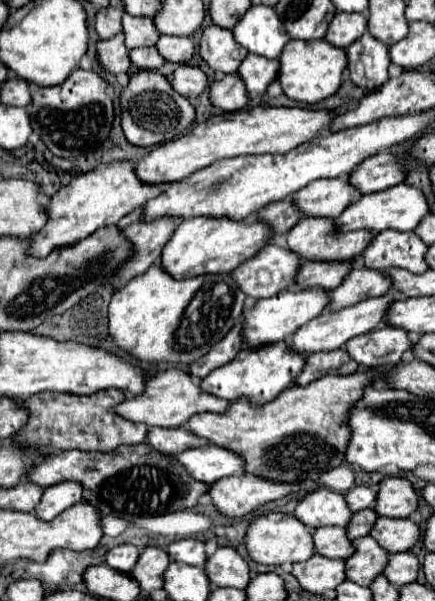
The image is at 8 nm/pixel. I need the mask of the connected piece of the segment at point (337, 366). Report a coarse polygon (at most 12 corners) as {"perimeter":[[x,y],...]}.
{"perimeter":[[345,349],[307,355],[295,383],[323,375],[351,375],[359,365]]}

